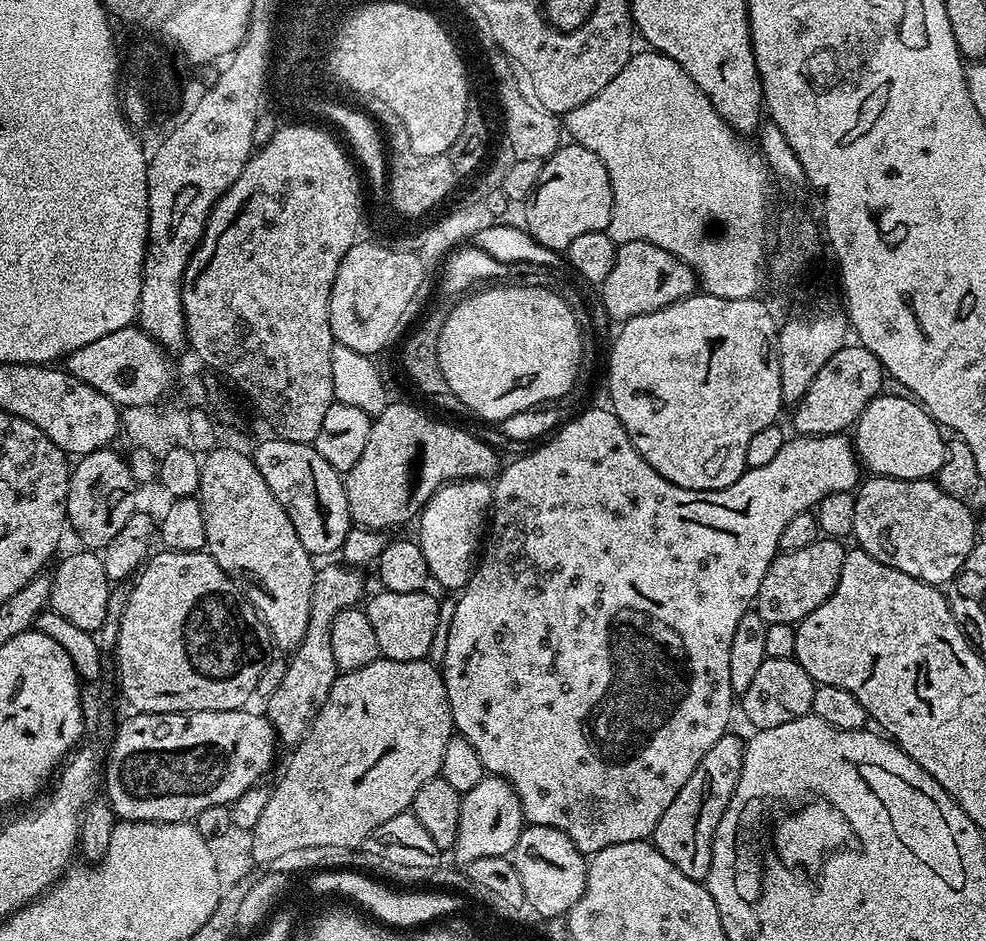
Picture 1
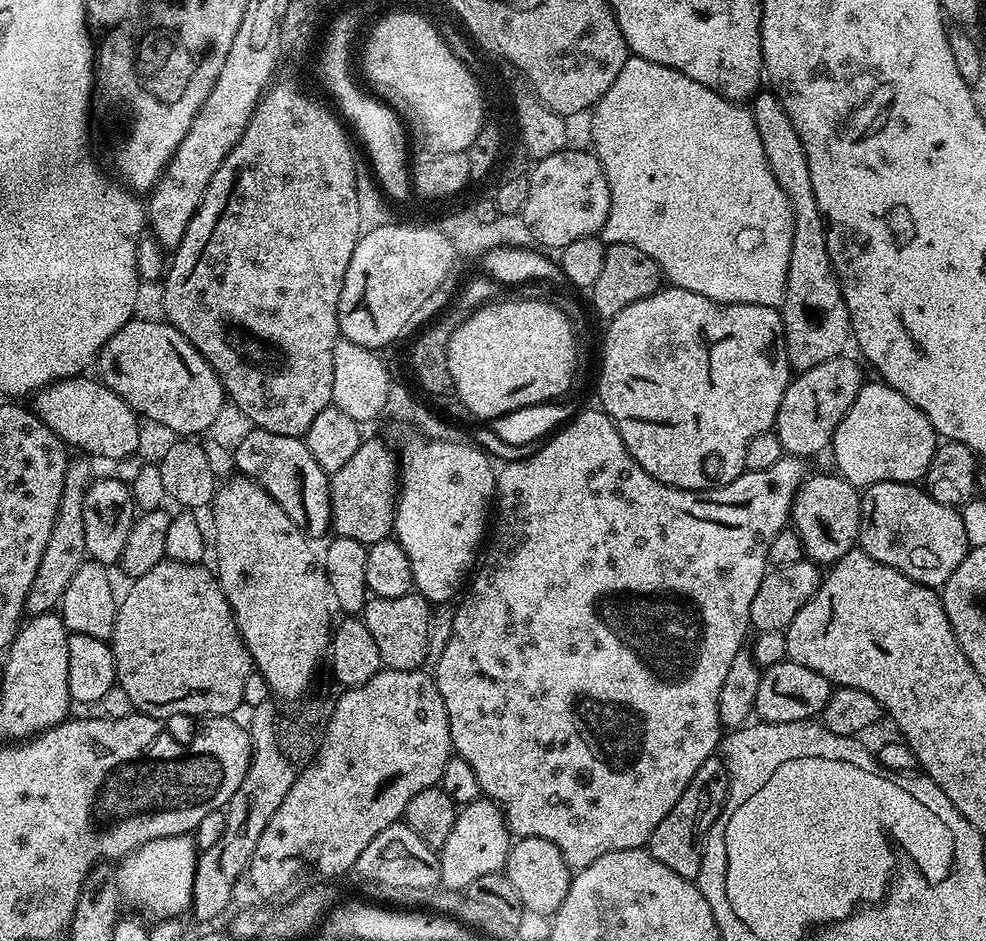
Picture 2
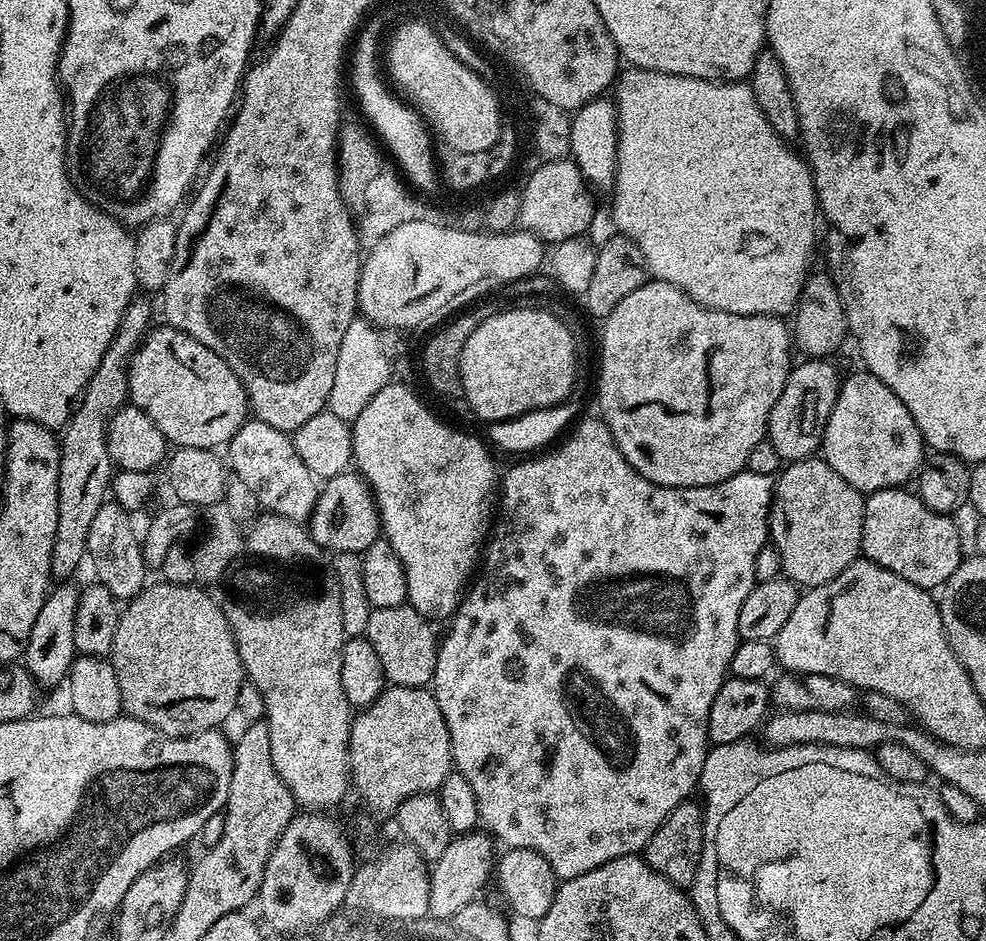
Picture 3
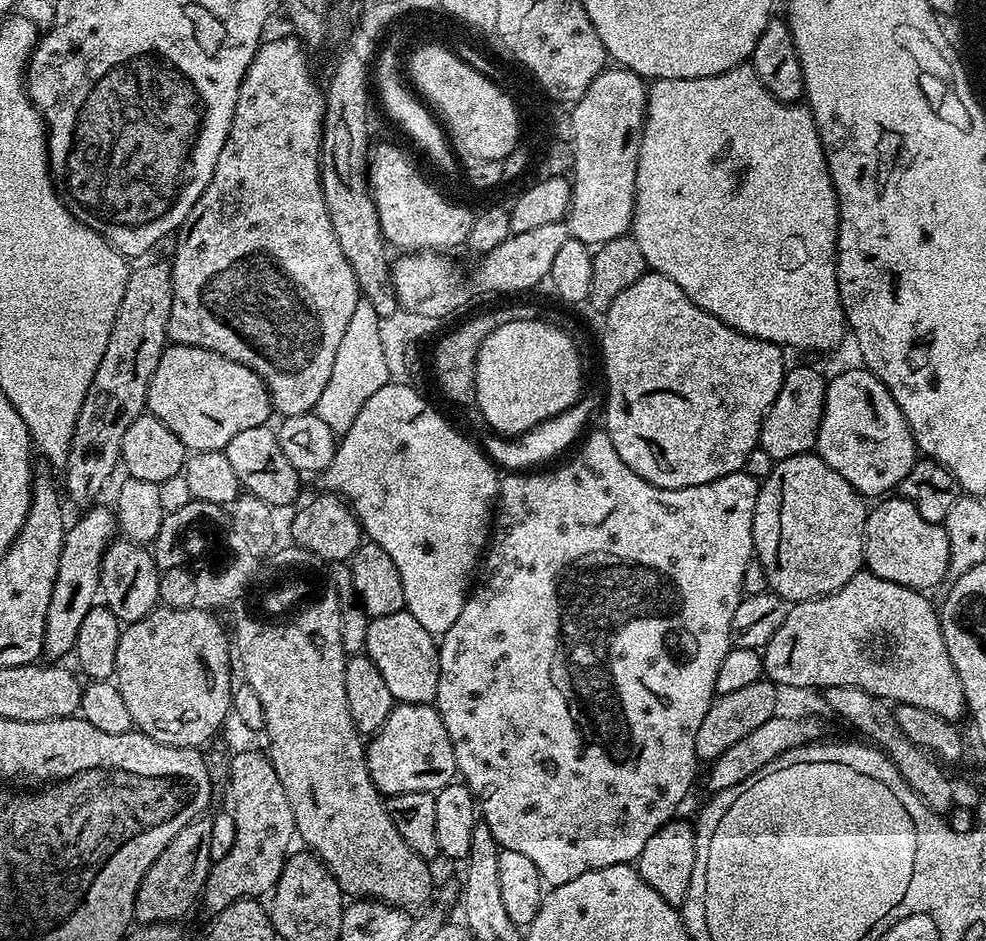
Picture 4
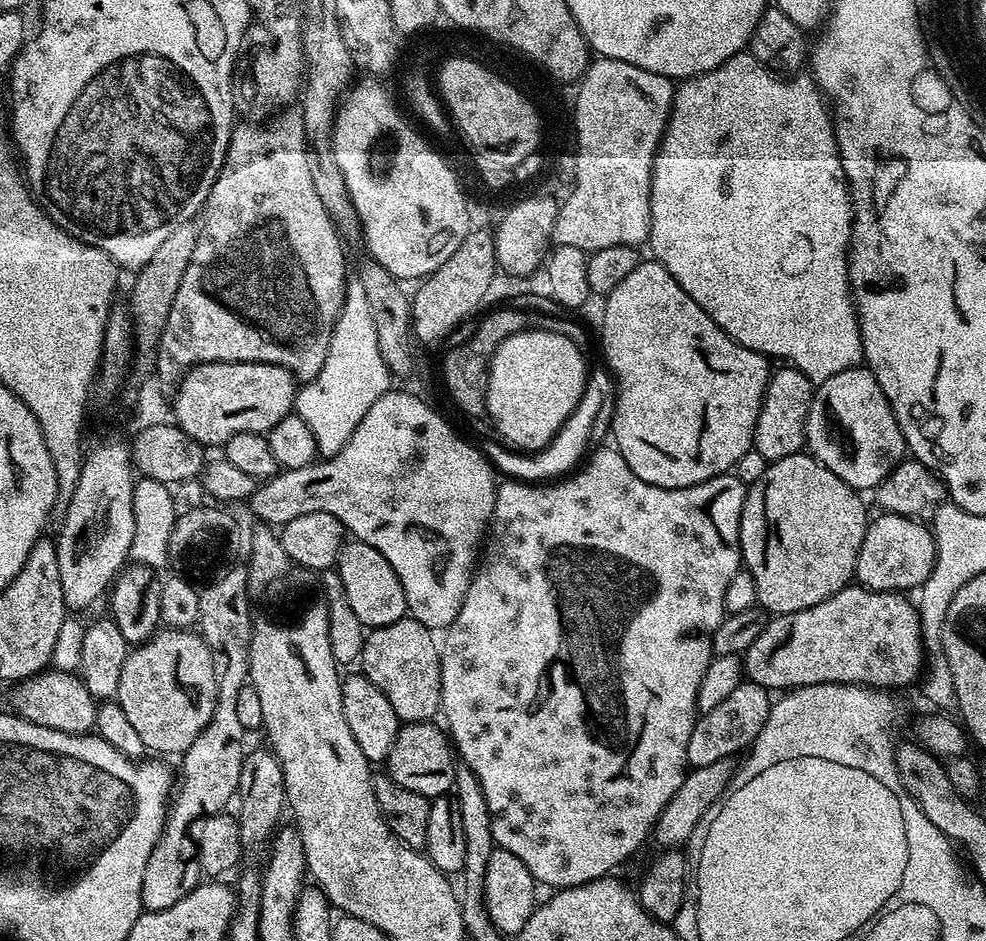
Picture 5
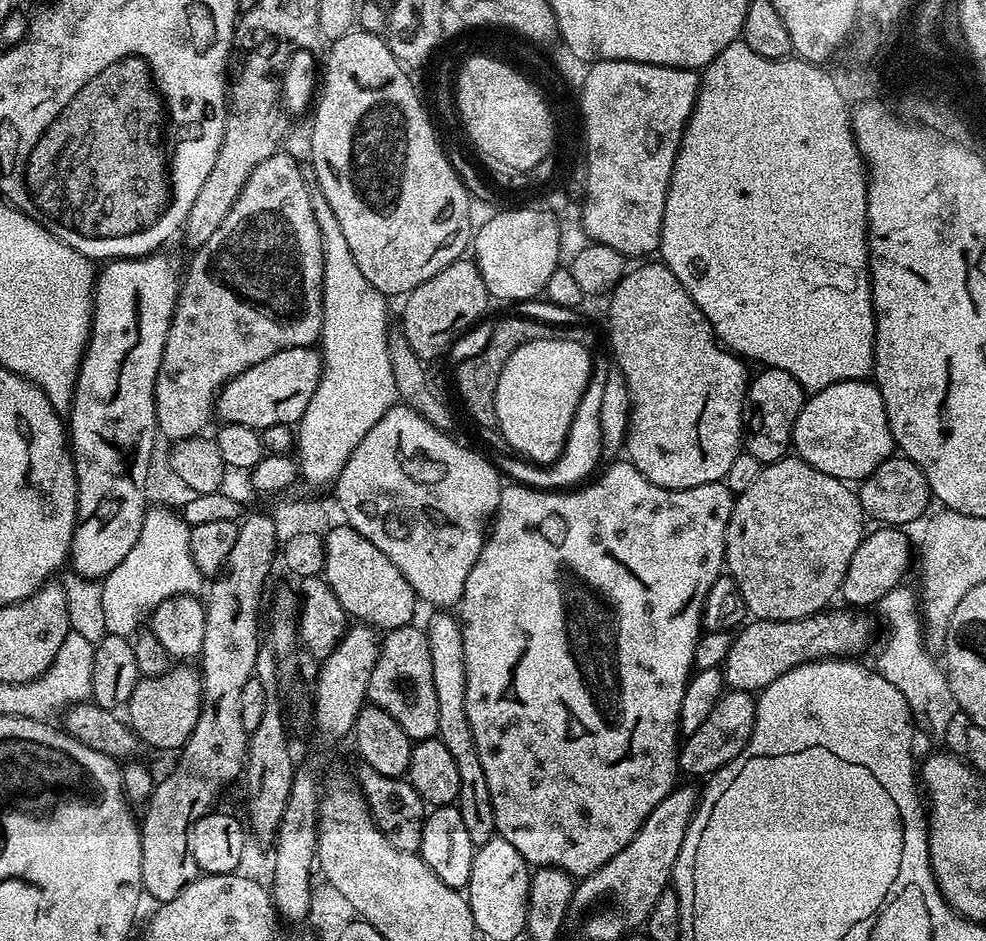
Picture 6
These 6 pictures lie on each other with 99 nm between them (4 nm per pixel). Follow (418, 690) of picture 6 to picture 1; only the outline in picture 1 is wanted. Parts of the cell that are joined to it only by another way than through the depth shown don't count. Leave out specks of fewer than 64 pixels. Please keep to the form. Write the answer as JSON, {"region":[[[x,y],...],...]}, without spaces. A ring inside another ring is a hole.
{"region":[[[380,590],[377,593],[377,596],[367,597],[366,611],[370,626],[374,626],[374,638],[378,638],[380,656],[385,660],[425,659],[430,650],[430,642],[434,638],[440,600],[428,596],[427,591],[398,594]]]}

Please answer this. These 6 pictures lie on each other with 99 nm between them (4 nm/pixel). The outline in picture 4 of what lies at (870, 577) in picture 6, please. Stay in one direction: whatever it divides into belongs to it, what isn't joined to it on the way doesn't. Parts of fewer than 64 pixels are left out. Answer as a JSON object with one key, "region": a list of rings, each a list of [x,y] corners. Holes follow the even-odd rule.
{"region":[[[892,498],[881,499],[868,510],[864,527],[864,564],[867,571],[878,578],[886,578],[886,582],[898,582],[898,586],[917,590],[929,590],[942,583],[949,575],[951,558],[950,538],[945,525],[926,522],[910,500],[888,499]]]}

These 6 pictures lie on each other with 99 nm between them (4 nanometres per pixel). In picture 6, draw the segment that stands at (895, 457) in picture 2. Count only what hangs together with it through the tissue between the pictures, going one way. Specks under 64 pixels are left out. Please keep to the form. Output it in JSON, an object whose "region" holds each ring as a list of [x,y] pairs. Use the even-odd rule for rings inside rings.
{"region":[[[868,378],[847,380],[811,393],[798,414],[798,422],[794,422],[792,448],[795,455],[814,466],[814,470],[822,470],[822,474],[830,474],[845,482],[865,480],[871,472],[878,470],[878,466],[882,466],[882,462],[886,462],[889,456],[893,455],[894,441],[886,406],[875,383]]]}

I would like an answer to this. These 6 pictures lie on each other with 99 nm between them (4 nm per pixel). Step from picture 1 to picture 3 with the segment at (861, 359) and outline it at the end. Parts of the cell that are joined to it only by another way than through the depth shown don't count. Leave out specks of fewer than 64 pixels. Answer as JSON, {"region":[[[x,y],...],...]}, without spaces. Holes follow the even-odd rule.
{"region":[[[808,358],[805,364],[797,363],[792,373],[786,378],[786,386],[782,386],[782,394],[778,394],[778,402],[774,402],[774,410],[768,415],[768,434],[766,439],[773,444],[780,455],[781,461],[806,460],[817,455],[824,439],[824,427],[834,410],[834,402],[840,393],[842,383],[841,373],[836,373],[836,368],[828,358]]]}

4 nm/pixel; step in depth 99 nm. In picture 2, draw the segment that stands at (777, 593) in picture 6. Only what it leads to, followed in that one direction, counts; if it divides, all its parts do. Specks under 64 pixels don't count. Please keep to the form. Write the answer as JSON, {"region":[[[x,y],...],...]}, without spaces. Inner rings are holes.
{"region":[[[812,476],[801,480],[800,488],[796,491],[796,497],[792,503],[790,524],[795,529],[803,548],[803,555],[817,566],[831,566],[842,558],[852,548],[857,547],[860,539],[860,498],[861,489],[855,488],[850,482],[846,482],[843,476]]]}

